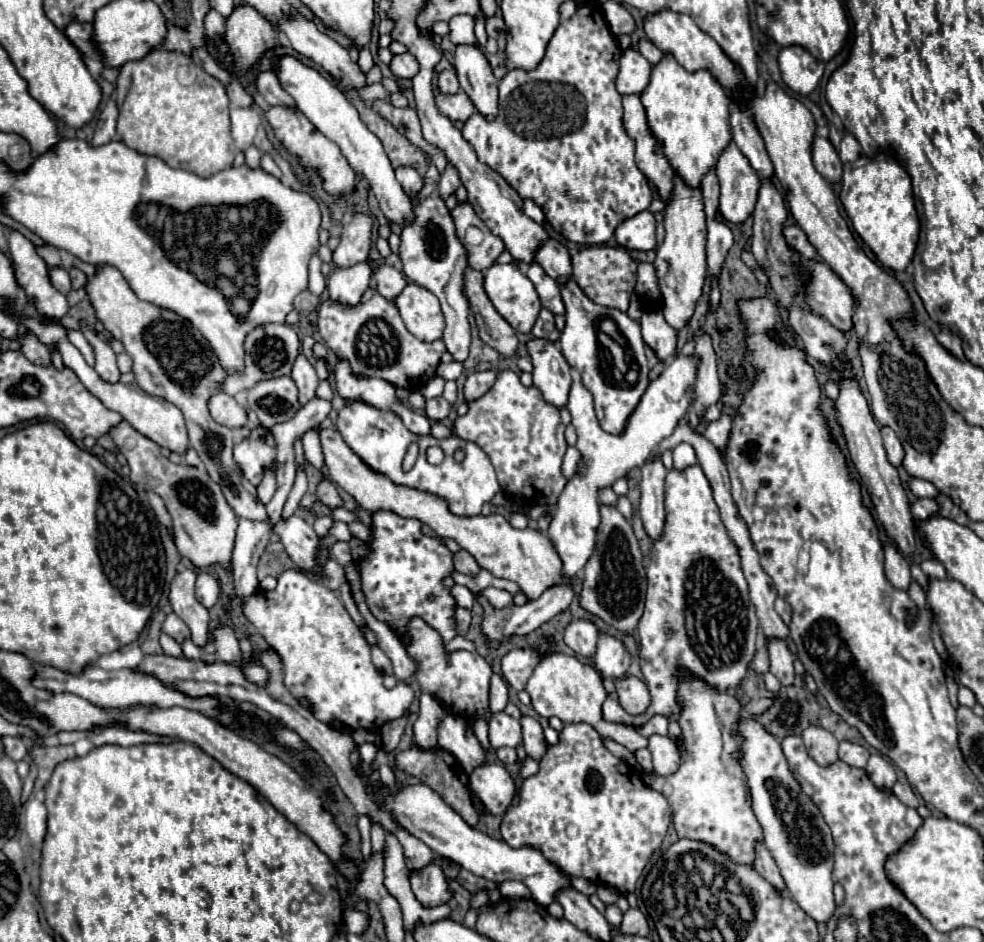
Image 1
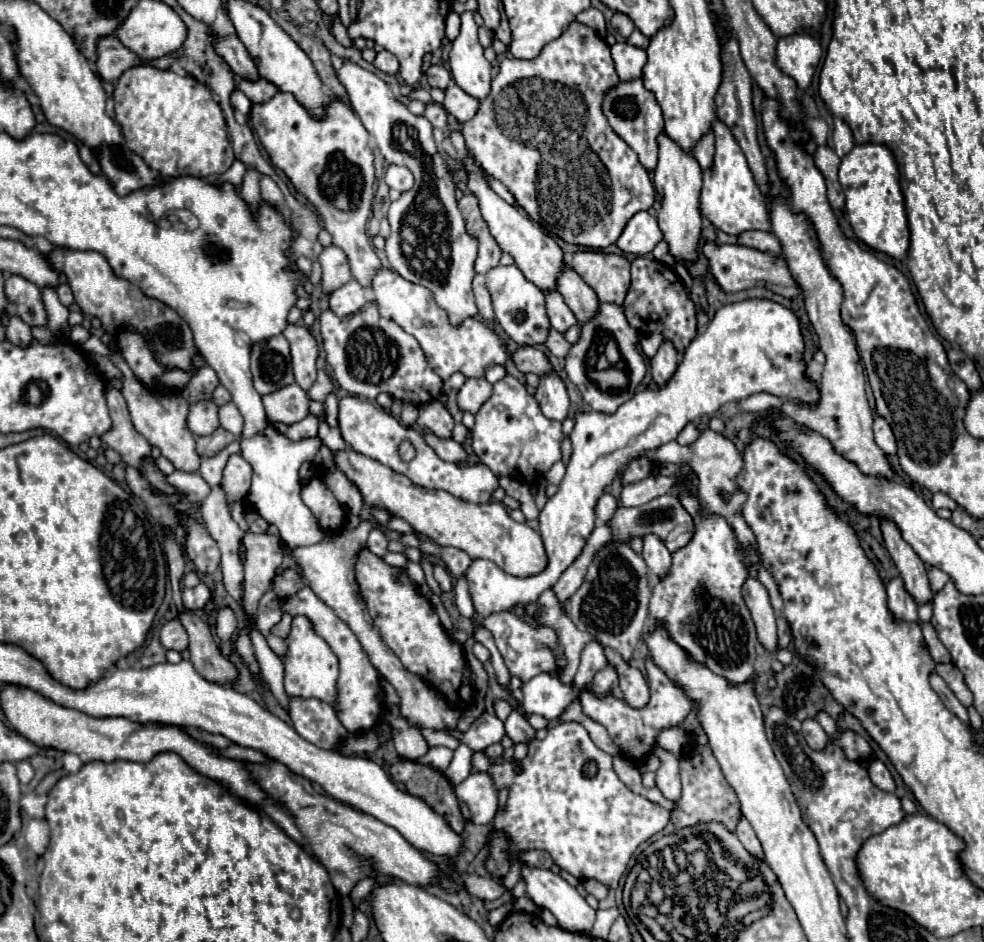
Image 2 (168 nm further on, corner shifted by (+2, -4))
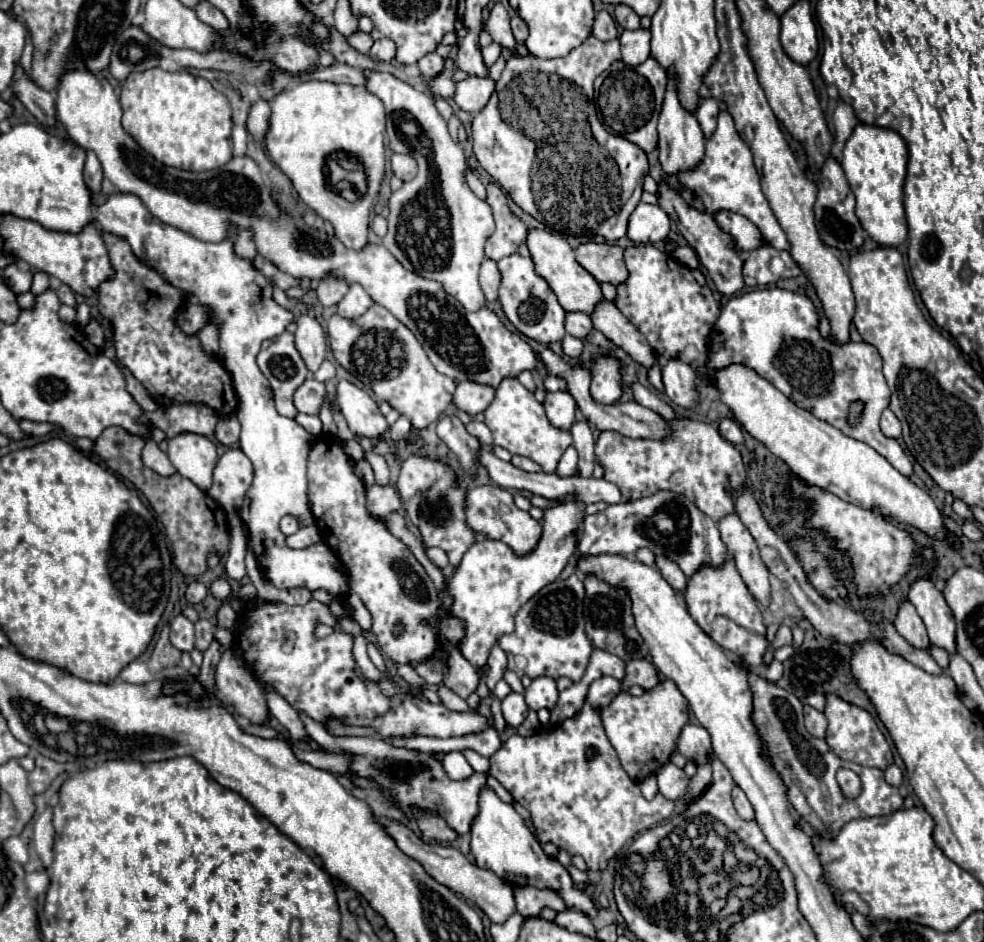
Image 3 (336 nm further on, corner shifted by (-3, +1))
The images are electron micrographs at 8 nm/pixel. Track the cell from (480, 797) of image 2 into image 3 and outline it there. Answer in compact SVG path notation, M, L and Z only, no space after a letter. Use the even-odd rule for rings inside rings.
M301 715L301 721L305 723L305 731L309 733L309 737L313 737L325 751L353 753L355 761L351 763L351 771L361 777L373 777L389 793L397 793L397 797L399 797L397 805L403 811L407 811L407 807L415 803L421 809L439 813L449 823L449 827L453 827L459 835L469 833L469 827L471 827L473 819L477 817L481 787L487 785L487 775L473 773L469 779L453 781L445 775L443 765L439 761L435 761L429 753L399 749L379 737L331 737L323 729L323 725L309 719L309 715Z

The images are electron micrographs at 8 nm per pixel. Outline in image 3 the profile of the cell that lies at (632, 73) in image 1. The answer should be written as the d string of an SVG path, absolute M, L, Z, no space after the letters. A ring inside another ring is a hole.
M647 29L623 31L619 41L621 41L621 59L625 65L637 67L649 57L651 31L647 31Z

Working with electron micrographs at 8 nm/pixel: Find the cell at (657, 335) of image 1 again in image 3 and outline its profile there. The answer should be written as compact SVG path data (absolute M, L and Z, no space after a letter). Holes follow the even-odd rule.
M669 359L661 367L665 395L679 407L693 407L697 397L697 373L679 359Z

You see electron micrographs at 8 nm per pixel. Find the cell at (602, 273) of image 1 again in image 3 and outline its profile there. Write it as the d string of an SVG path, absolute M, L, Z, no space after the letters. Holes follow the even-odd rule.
M605 243L579 245L577 261L599 283L611 283L619 287L629 277L629 271L623 259L623 249L619 245L605 245Z

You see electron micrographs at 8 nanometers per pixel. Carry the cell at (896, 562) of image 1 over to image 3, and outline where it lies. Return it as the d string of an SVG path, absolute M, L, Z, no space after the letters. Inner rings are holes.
M907 599L899 605L899 611L897 611L893 625L895 625L897 633L901 637L905 637L913 647L917 647L917 649L929 649L931 647L927 631L925 631L925 623L917 615L917 609Z

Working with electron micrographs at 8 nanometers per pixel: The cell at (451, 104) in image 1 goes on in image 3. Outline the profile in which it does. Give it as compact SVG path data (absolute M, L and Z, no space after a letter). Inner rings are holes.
M467 77L465 81L457 83L453 99L459 109L463 109L467 113L477 113L487 105L493 89L495 89L495 81L491 81L491 79Z

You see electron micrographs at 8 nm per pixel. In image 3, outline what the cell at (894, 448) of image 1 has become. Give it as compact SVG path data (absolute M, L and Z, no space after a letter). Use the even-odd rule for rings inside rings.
M885 409L883 415L881 415L881 431L883 431L885 437L891 437L891 439L899 439L901 437L901 423L893 415L891 409Z

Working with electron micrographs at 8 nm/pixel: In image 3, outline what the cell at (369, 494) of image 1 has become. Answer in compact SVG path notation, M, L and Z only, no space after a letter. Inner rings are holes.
M493 485L475 487L465 493L465 521L471 531L483 533L487 539L503 541L513 551L517 551L517 555L529 555L529 551L537 547L537 539L541 539L539 521L535 521L527 511L519 511L509 491Z

